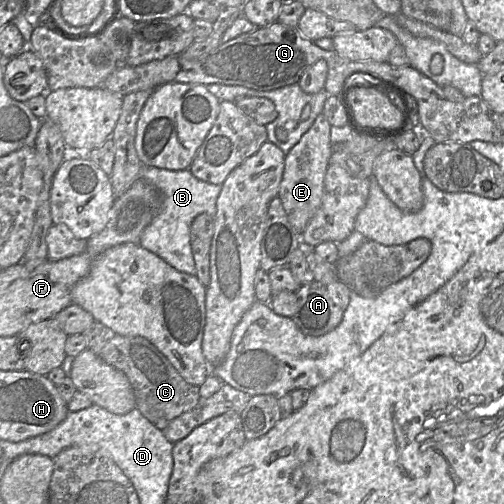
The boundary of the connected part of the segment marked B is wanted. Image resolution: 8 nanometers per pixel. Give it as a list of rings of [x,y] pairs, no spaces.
[[[142,166],[140,178],[153,186],[161,195],[161,208],[144,229],[139,244],[156,254],[177,271],[196,276],[196,267],[190,245],[190,229],[195,217],[206,213],[216,215],[216,202],[222,185],[210,184],[195,178],[189,169],[167,170]]]

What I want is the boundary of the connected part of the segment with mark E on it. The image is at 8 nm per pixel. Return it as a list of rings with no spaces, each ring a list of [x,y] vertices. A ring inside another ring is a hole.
[[[320,113],[310,129],[285,155],[284,171],[277,196],[281,200],[289,223],[298,234],[303,233],[322,203],[325,174],[333,152],[330,129],[331,125],[327,118]]]

